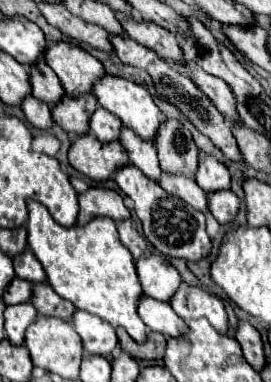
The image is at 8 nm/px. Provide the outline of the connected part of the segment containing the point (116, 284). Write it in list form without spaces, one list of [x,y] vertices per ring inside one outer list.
[[[29,201],[27,231],[29,249],[41,261],[47,281],[57,295],[113,327],[127,329],[137,343],[145,343],[149,327],[137,315],[137,303],[143,297],[143,289],[135,271],[135,259],[119,241],[115,221],[109,217],[97,217],[85,227],[73,225],[67,229],[55,223],[45,205]]]

